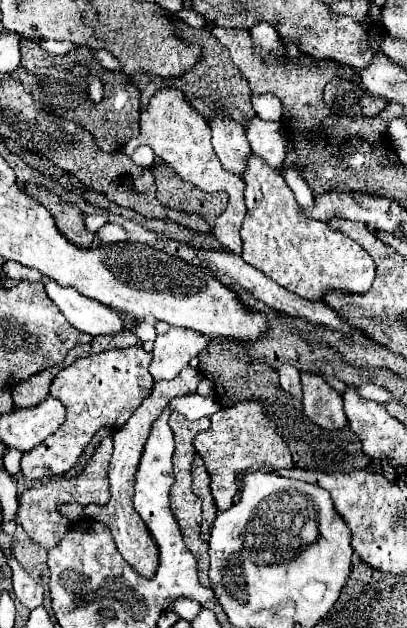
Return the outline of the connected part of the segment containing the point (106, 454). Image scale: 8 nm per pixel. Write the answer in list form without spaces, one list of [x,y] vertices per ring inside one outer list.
[[[112,437],[104,439],[94,455],[92,461],[84,467],[84,471],[74,477],[74,479],[50,479],[40,487],[34,489],[26,489],[24,493],[20,493],[20,523],[26,531],[26,535],[40,545],[42,549],[50,551],[62,537],[64,533],[72,527],[72,523],[64,517],[58,515],[56,507],[60,503],[80,503],[80,505],[88,505],[88,503],[96,503],[96,505],[104,505],[110,499],[110,483],[108,483],[108,467],[110,467],[110,457],[112,457]]]

